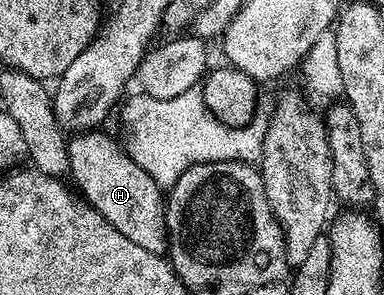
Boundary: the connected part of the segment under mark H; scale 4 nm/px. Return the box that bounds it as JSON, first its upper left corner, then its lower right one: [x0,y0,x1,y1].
[68,129,168,255]

